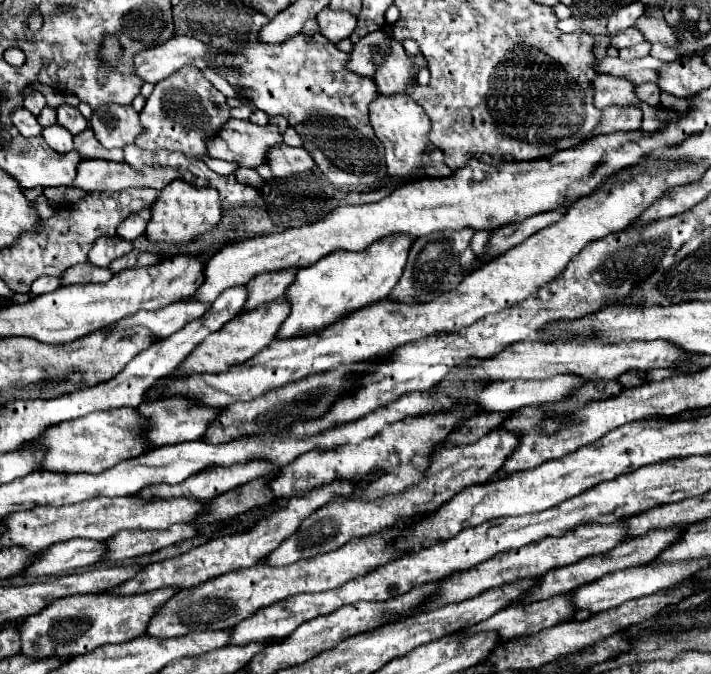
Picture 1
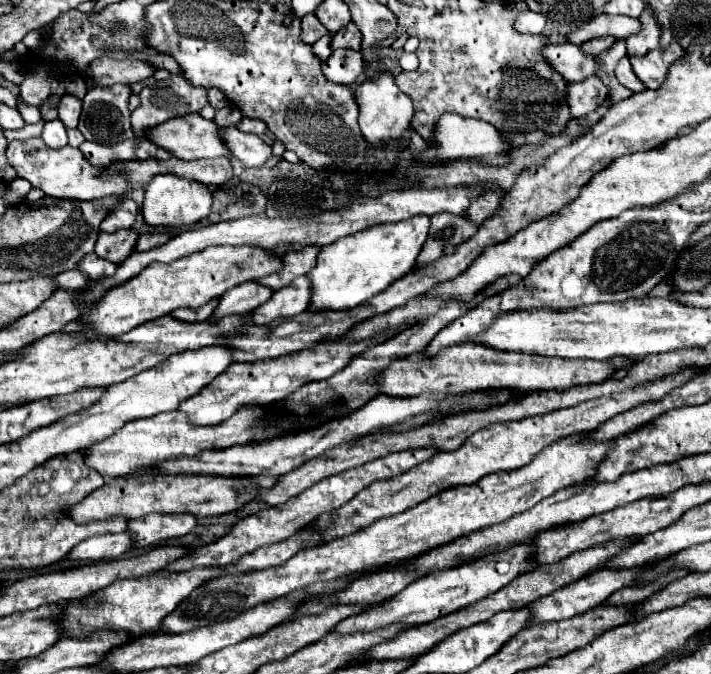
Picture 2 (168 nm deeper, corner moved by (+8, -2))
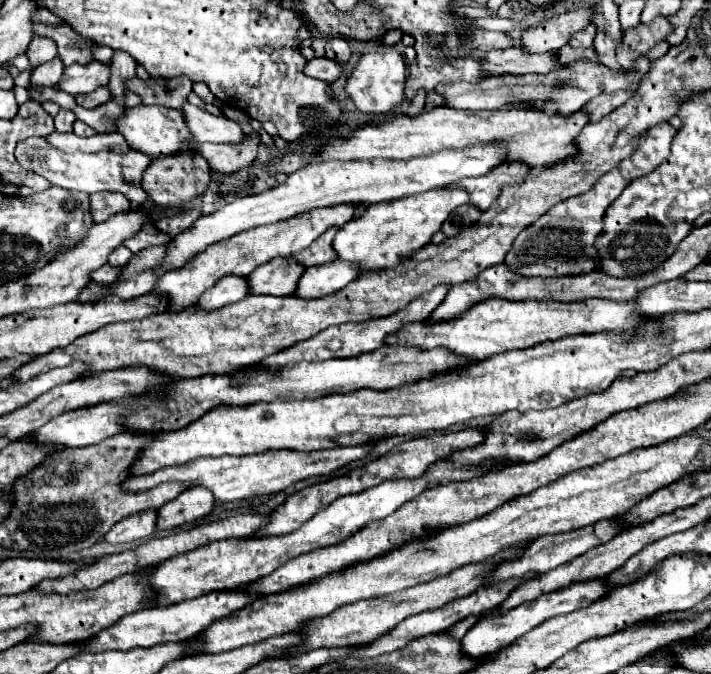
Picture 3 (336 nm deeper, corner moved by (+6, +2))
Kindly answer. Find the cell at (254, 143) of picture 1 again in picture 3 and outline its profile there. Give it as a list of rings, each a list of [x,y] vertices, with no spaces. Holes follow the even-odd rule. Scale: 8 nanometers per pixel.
[[[138,104],[134,108],[128,108],[126,116],[122,116],[118,122],[118,132],[128,140],[128,144],[134,150],[152,154],[154,158],[164,158],[164,156],[174,156],[182,152],[182,142],[192,144],[194,136],[186,126],[184,114],[174,108],[156,108],[156,106],[144,106]]]

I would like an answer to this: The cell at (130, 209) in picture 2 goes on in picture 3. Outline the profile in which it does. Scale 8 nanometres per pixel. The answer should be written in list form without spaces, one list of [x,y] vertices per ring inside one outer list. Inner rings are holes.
[[[98,192],[90,196],[90,208],[92,208],[94,222],[104,222],[114,214],[128,212],[132,204],[126,196],[120,196],[116,192]]]

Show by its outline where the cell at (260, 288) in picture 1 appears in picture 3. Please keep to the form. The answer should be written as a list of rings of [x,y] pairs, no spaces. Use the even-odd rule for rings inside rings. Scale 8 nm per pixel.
[[[336,226],[326,230],[320,238],[316,238],[310,248],[306,248],[298,258],[300,262],[304,264],[304,268],[310,268],[310,266],[318,266],[318,264],[326,264],[326,262],[332,262],[334,260],[334,252],[332,252],[332,240],[334,240],[334,234],[336,234]]]

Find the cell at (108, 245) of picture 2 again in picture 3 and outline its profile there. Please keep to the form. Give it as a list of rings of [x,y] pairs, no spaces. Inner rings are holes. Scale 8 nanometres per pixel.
[[[144,224],[132,238],[126,238],[122,244],[130,250],[130,252],[140,252],[148,246],[158,246],[158,244],[166,244],[170,238],[164,236],[162,232],[156,232],[154,224]]]

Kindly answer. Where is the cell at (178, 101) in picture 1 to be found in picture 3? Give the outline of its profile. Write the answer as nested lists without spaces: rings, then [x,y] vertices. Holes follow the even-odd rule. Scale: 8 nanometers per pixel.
[[[148,78],[144,80],[130,80],[128,90],[138,94],[144,104],[168,106],[168,108],[182,108],[186,104],[188,94],[192,92],[192,82],[188,78]]]

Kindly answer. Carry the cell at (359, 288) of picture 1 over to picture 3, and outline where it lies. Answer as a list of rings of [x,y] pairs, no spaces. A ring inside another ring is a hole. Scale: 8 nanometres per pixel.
[[[440,188],[432,190],[420,196],[408,196],[402,200],[394,202],[384,202],[384,204],[370,204],[368,210],[356,218],[340,226],[336,238],[334,238],[334,250],[336,258],[342,262],[358,264],[360,276],[366,272],[374,270],[386,270],[386,268],[396,268],[402,262],[410,260],[414,252],[430,244],[432,236],[440,230],[442,222],[450,216],[450,212],[468,202],[468,194],[460,190],[450,190],[450,188]]]

